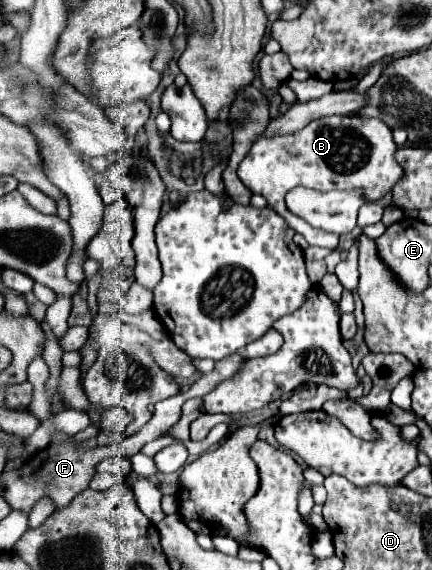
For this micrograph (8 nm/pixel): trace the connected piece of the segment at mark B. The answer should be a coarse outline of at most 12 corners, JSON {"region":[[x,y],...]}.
{"region":[[332,115],[258,139],[240,181],[294,229],[284,195],[402,177],[384,121]]}

